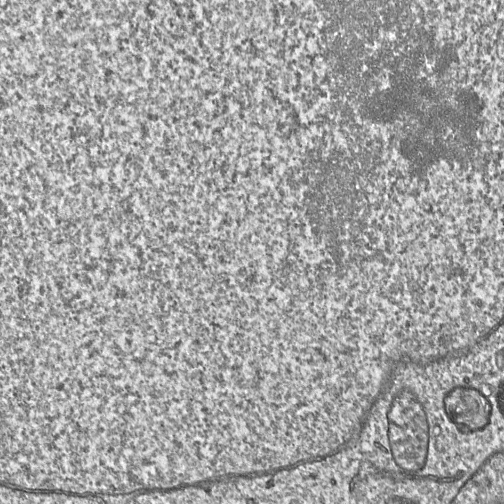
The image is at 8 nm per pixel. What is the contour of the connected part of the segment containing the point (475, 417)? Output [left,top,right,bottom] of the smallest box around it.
[444,388,490,430]

